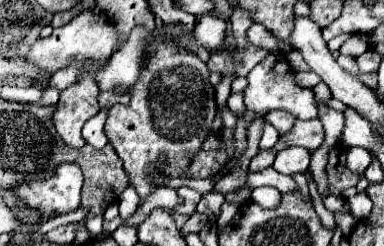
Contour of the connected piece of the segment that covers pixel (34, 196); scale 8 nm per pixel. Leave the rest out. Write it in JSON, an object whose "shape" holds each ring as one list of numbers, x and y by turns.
{"shape":[[62,163,50,179,16,185,16,195,26,207,36,209,44,217,56,217,80,207,82,169,76,163]]}

